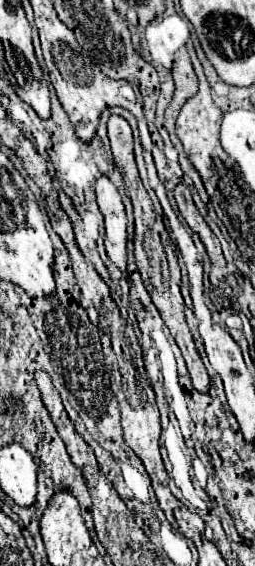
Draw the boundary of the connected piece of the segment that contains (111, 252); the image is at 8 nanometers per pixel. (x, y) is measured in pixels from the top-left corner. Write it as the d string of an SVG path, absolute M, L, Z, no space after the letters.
M105 175L99 177L95 191L99 209L105 217L107 255L123 273L127 273L127 217L121 195Z

